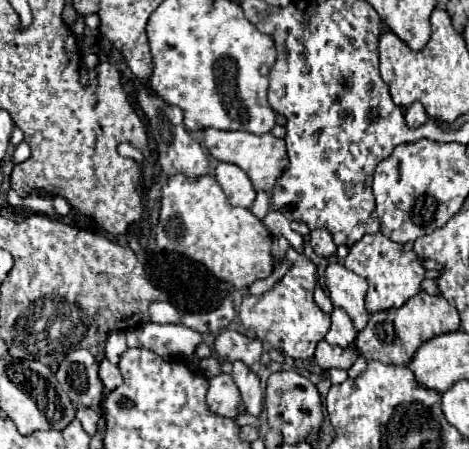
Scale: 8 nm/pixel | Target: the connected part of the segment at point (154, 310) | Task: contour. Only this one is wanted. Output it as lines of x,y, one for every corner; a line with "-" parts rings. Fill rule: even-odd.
154,302
150,306
150,318
158,324
176,324
180,320
180,312
166,302

